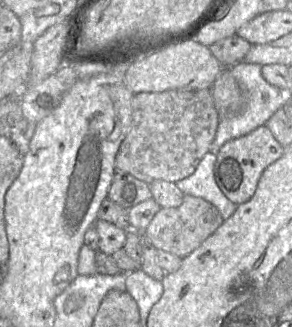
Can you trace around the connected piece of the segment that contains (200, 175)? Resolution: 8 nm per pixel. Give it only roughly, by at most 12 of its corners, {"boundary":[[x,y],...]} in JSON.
{"boundary":[[207,152],[189,177],[175,182],[184,195],[212,203],[224,221],[235,212],[216,183],[217,154]]}

